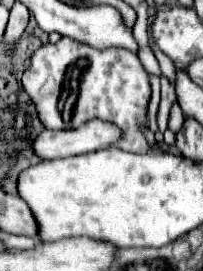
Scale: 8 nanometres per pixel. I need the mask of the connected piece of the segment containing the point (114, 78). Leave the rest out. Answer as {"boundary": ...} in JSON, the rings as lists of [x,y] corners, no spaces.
{"boundary":[[[62,37],[54,45],[40,47],[36,55],[30,57],[30,67],[22,75],[22,85],[36,103],[44,127],[74,129],[90,119],[102,119],[124,131],[124,139],[116,147],[134,153],[148,151],[140,125],[148,125],[146,107],[150,101],[150,83],[136,53],[118,47],[98,51],[88,47],[88,43]]]}

